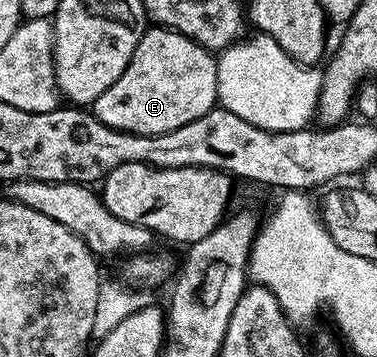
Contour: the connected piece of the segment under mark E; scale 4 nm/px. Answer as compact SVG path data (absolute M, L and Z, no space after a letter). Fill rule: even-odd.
M150 26L143 33L139 45L135 45L135 53L123 69L123 77L107 89L107 93L99 96L91 105L93 116L103 125L116 131L126 131L136 135L162 135L171 133L218 106L217 101L217 60L214 52L203 45L191 41L183 33L172 31L170 27Z

